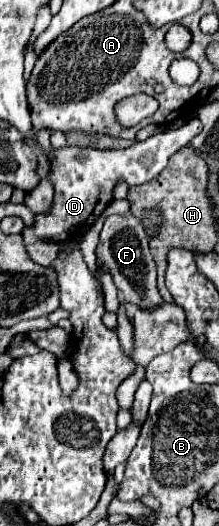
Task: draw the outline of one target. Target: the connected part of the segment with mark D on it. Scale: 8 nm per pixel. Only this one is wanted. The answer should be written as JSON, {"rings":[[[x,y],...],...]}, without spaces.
{"rings":[[[188,122],[182,128],[174,132],[162,132],[156,136],[150,136],[144,142],[138,142],[124,150],[96,150],[96,148],[82,148],[82,146],[64,146],[54,148],[52,152],[44,152],[48,158],[48,180],[54,186],[54,200],[48,212],[34,214],[34,222],[30,226],[24,226],[22,240],[24,244],[34,244],[40,240],[48,242],[70,242],[78,240],[94,222],[96,218],[106,210],[106,206],[112,202],[112,194],[118,182],[126,182],[132,186],[142,186],[154,178],[166,168],[168,158],[180,150],[182,146],[188,146],[190,140],[202,130],[200,122]]]}

